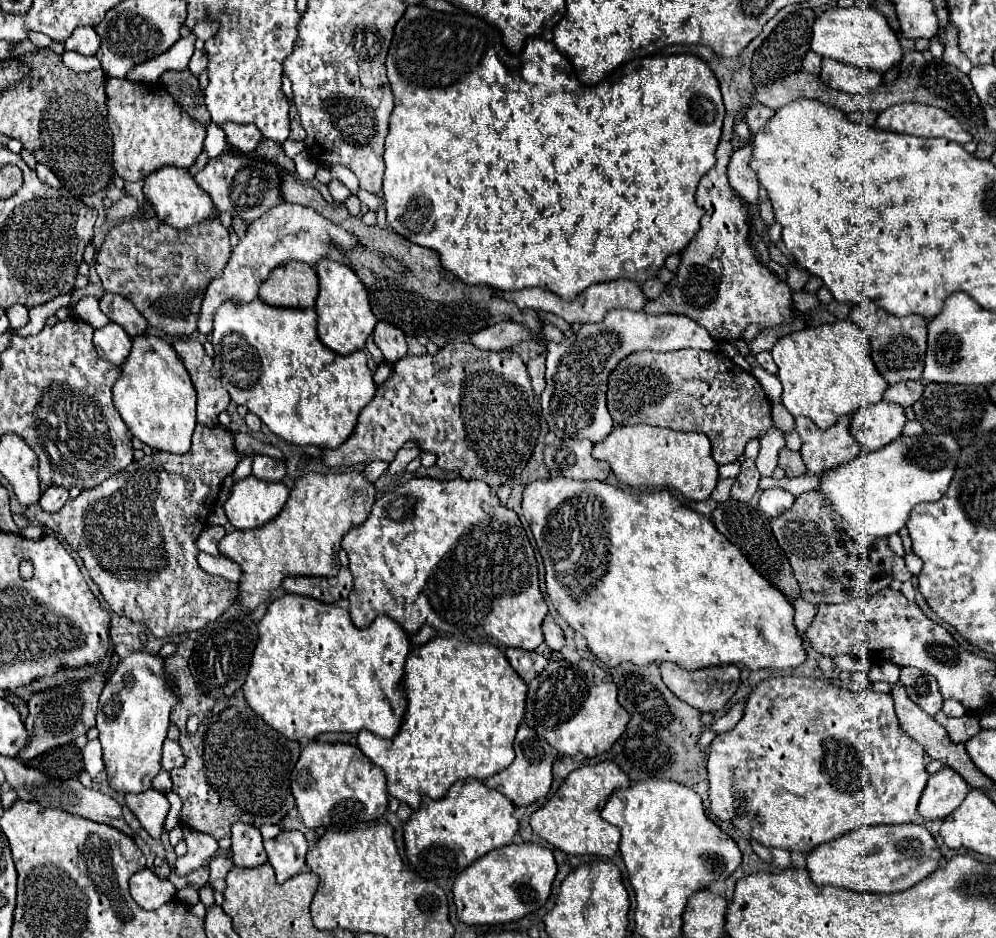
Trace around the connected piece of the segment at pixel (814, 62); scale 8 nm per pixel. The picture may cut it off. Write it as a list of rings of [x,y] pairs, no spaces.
[[[808,52],[804,56],[804,62],[802,62],[802,70],[806,70],[808,74],[820,74],[820,56],[816,52]]]

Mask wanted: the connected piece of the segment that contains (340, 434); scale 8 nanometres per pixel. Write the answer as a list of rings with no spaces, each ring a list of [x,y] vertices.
[[[262,300],[236,306],[224,302],[214,314],[214,330],[210,336],[214,344],[214,368],[220,374],[222,386],[230,392],[236,404],[246,406],[256,414],[276,436],[290,444],[312,444],[338,448],[356,428],[360,410],[372,400],[376,386],[368,368],[366,354],[362,350],[340,356],[326,348],[316,334],[316,312],[312,308],[276,308]]]

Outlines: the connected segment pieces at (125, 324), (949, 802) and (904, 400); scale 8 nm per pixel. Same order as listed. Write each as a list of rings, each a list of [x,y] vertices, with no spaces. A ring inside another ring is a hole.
[[[104,294],[100,298],[100,308],[112,322],[120,324],[132,338],[144,334],[148,328],[146,318],[132,306],[132,302],[128,302],[120,294]]]
[[[942,768],[928,778],[924,794],[918,802],[918,816],[936,820],[952,814],[968,794],[968,784],[952,768]]]
[[[916,380],[916,382],[898,382],[892,384],[886,394],[884,394],[884,402],[894,402],[900,406],[912,406],[924,392],[924,382]]]

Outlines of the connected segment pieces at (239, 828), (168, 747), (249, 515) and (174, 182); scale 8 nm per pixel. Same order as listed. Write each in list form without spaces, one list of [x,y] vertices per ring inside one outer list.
[[[236,822],[232,826],[232,858],[236,866],[260,866],[266,862],[260,830],[252,824]]]
[[[166,738],[164,740],[164,754],[162,754],[162,770],[170,772],[170,770],[174,770],[178,766],[184,766],[184,762],[186,762],[186,758],[182,754],[180,744],[176,740]]]
[[[248,476],[234,484],[230,498],[222,508],[236,530],[252,530],[276,518],[288,496],[290,490],[284,482],[264,482]]]
[[[164,166],[164,168],[148,174],[148,178],[144,180],[142,192],[144,192],[144,200],[148,200],[152,204],[156,216],[164,224],[168,224],[176,230],[184,230],[188,226],[194,226],[194,224],[198,224],[204,218],[210,218],[214,214],[210,196],[198,188],[198,184],[192,180],[188,170],[184,170],[184,168]]]

